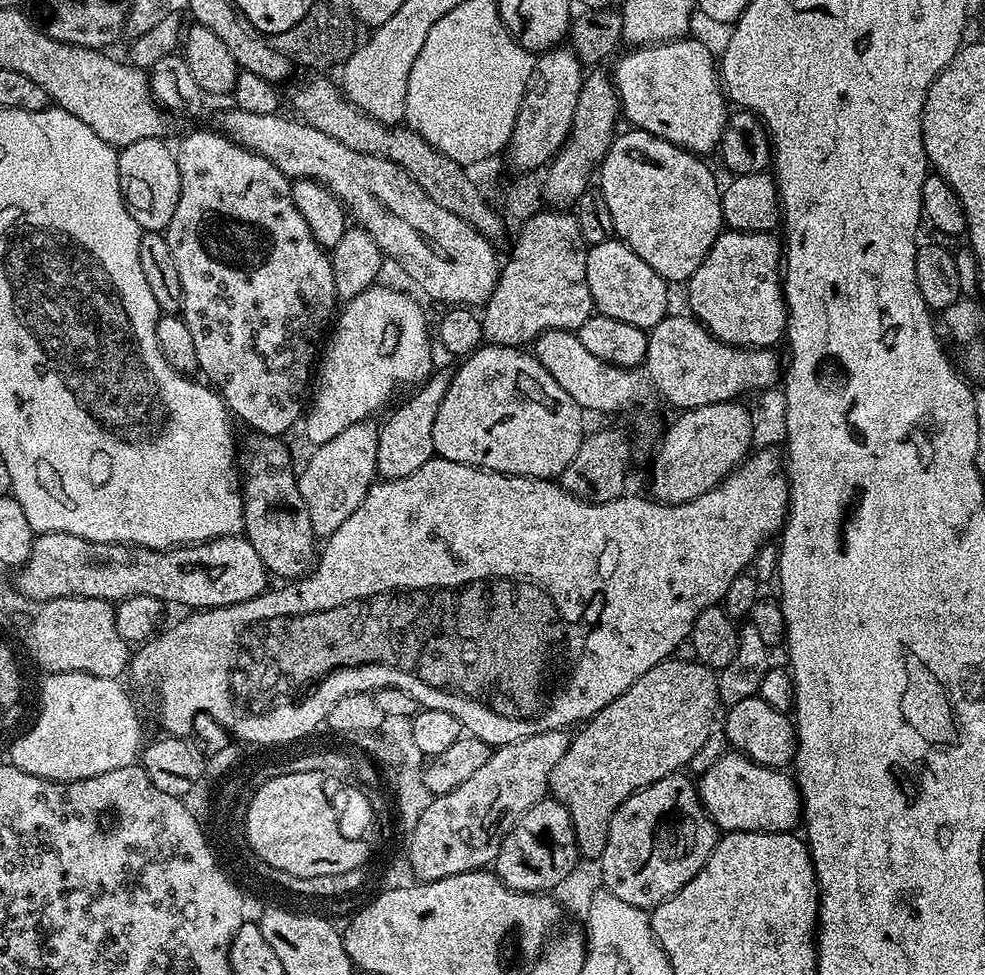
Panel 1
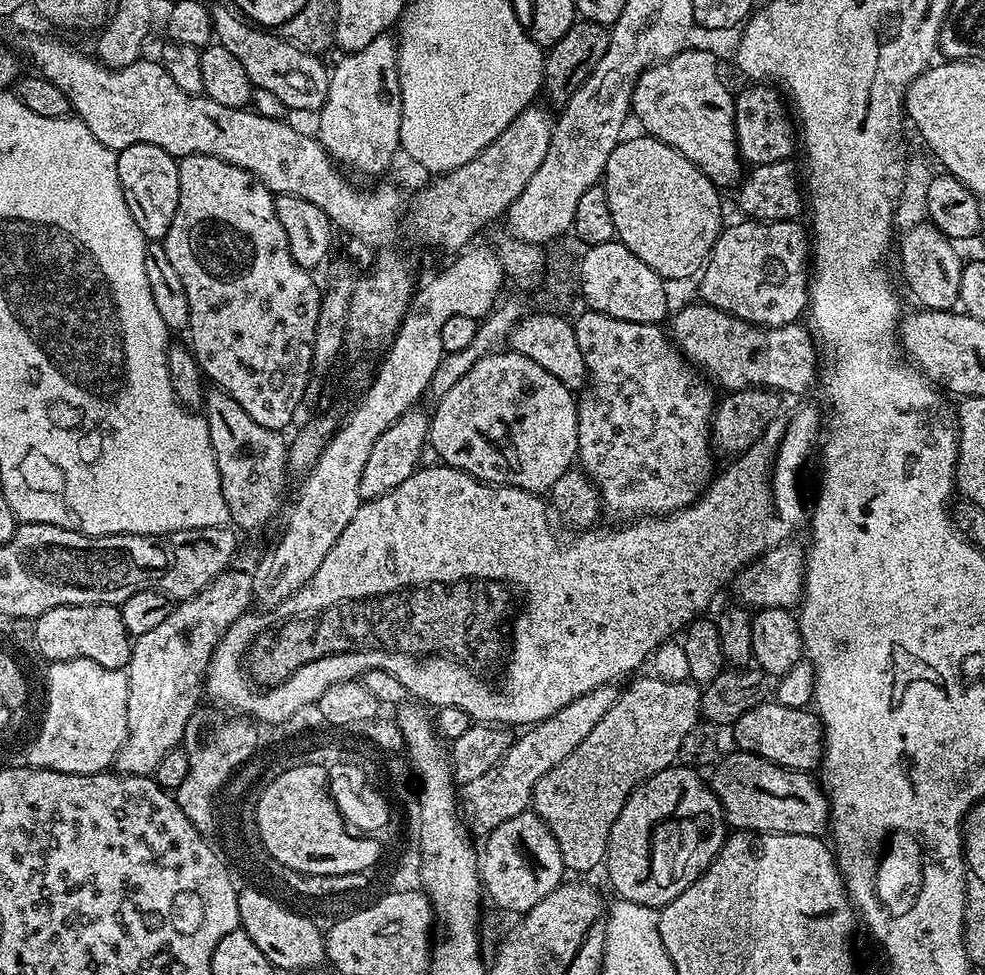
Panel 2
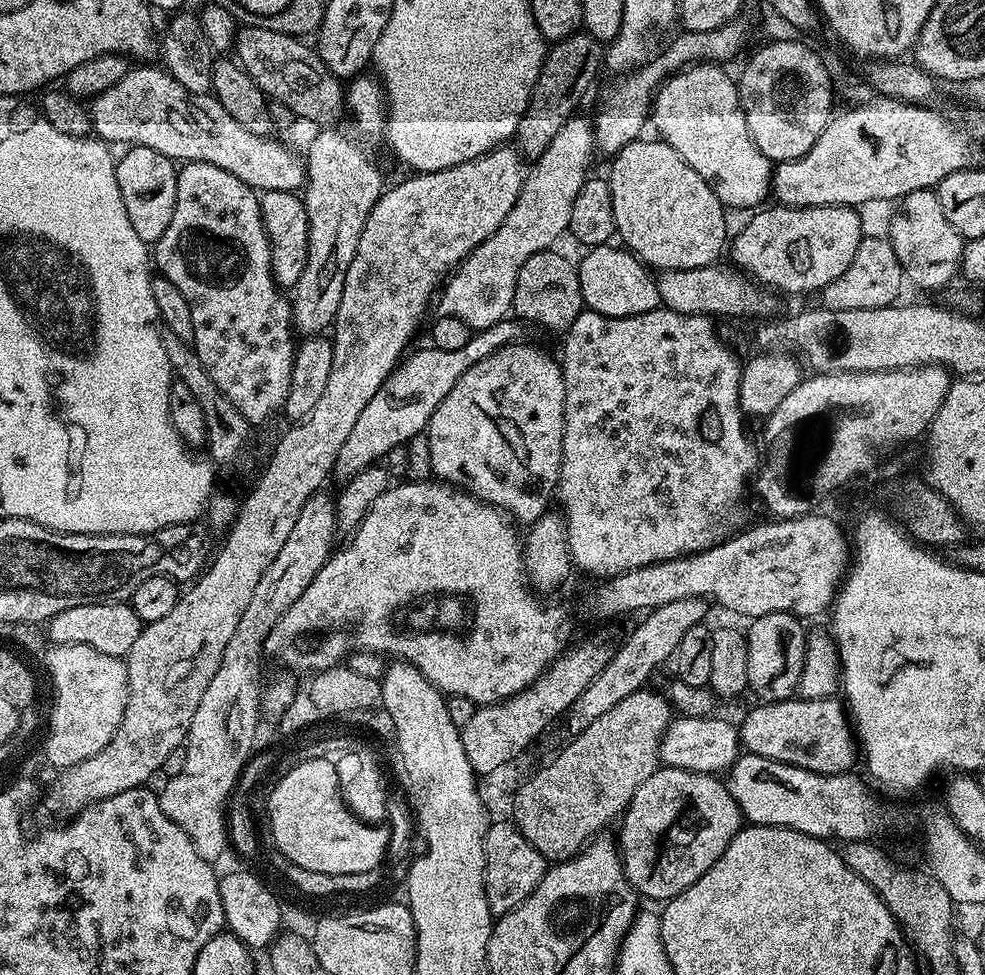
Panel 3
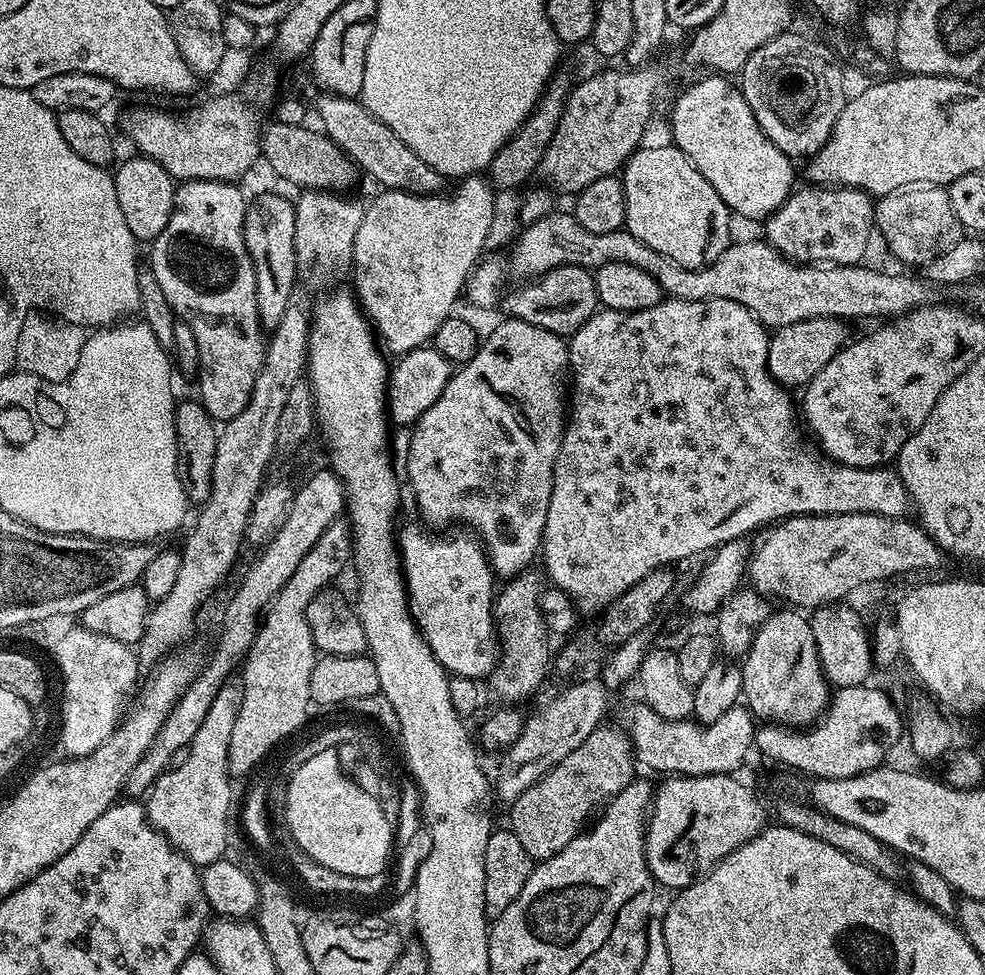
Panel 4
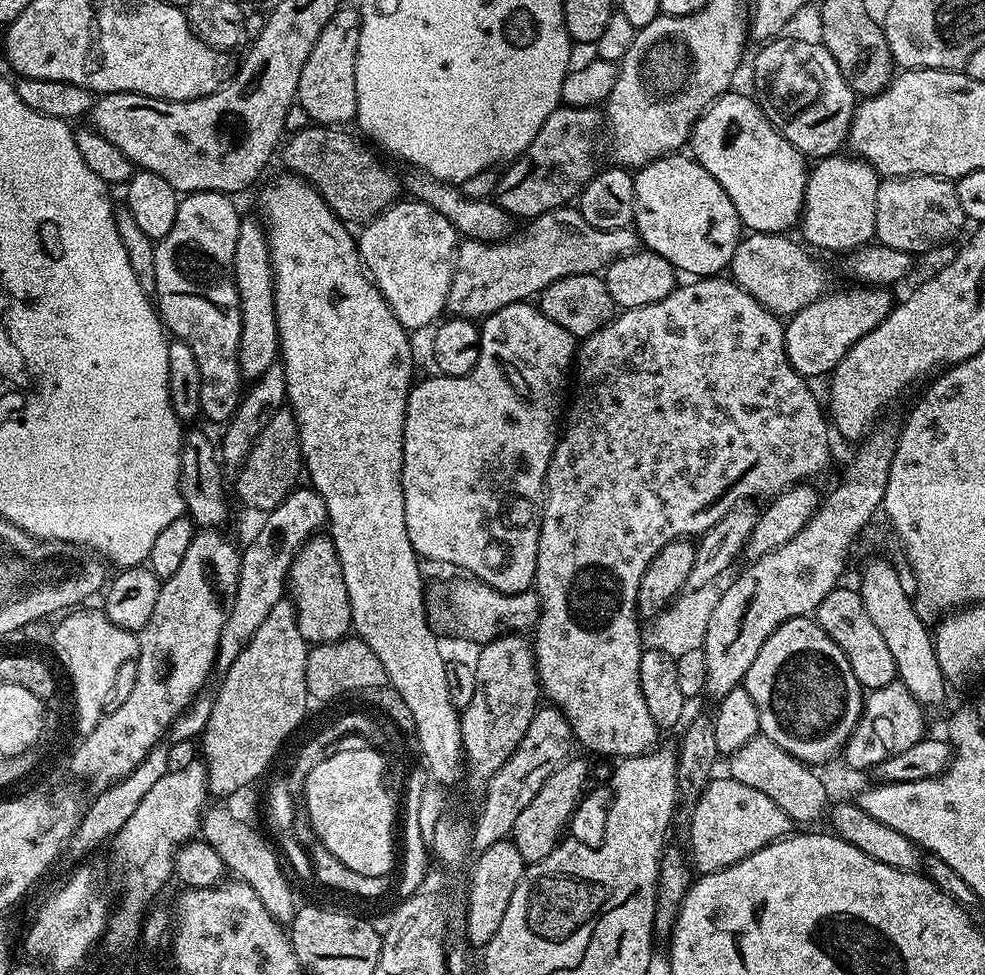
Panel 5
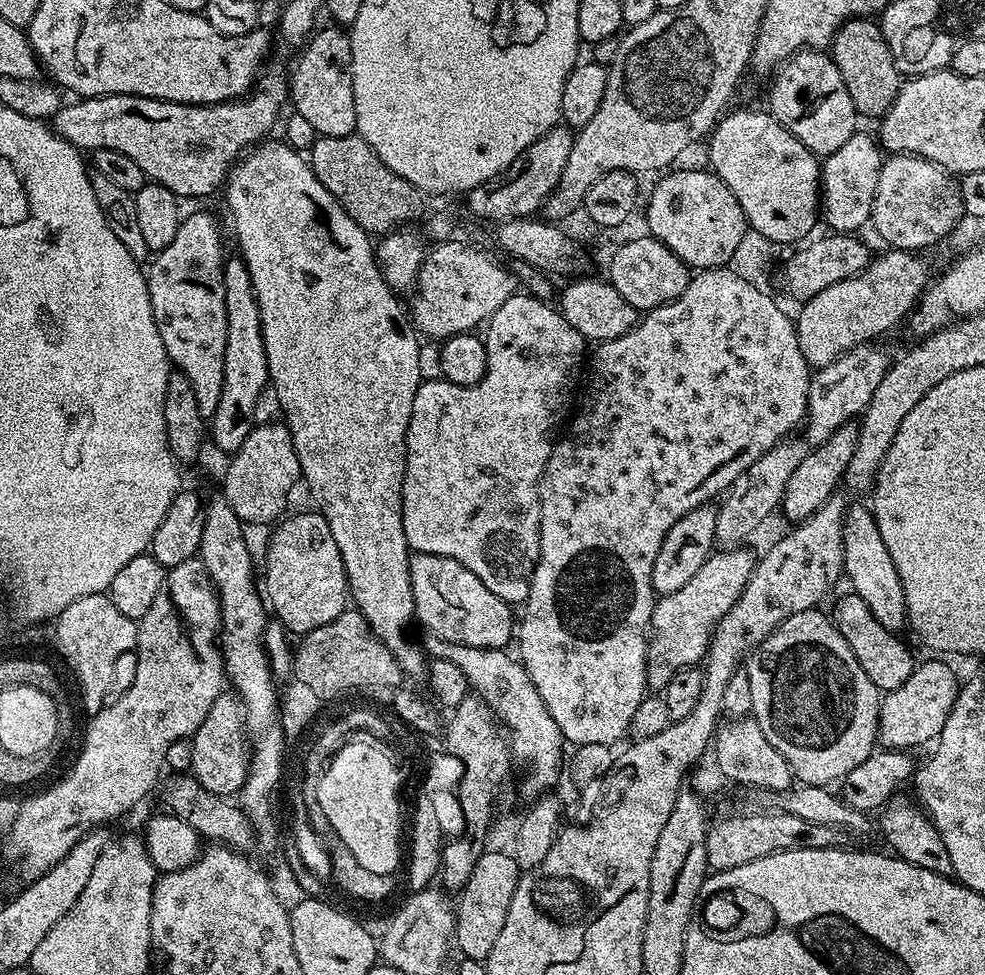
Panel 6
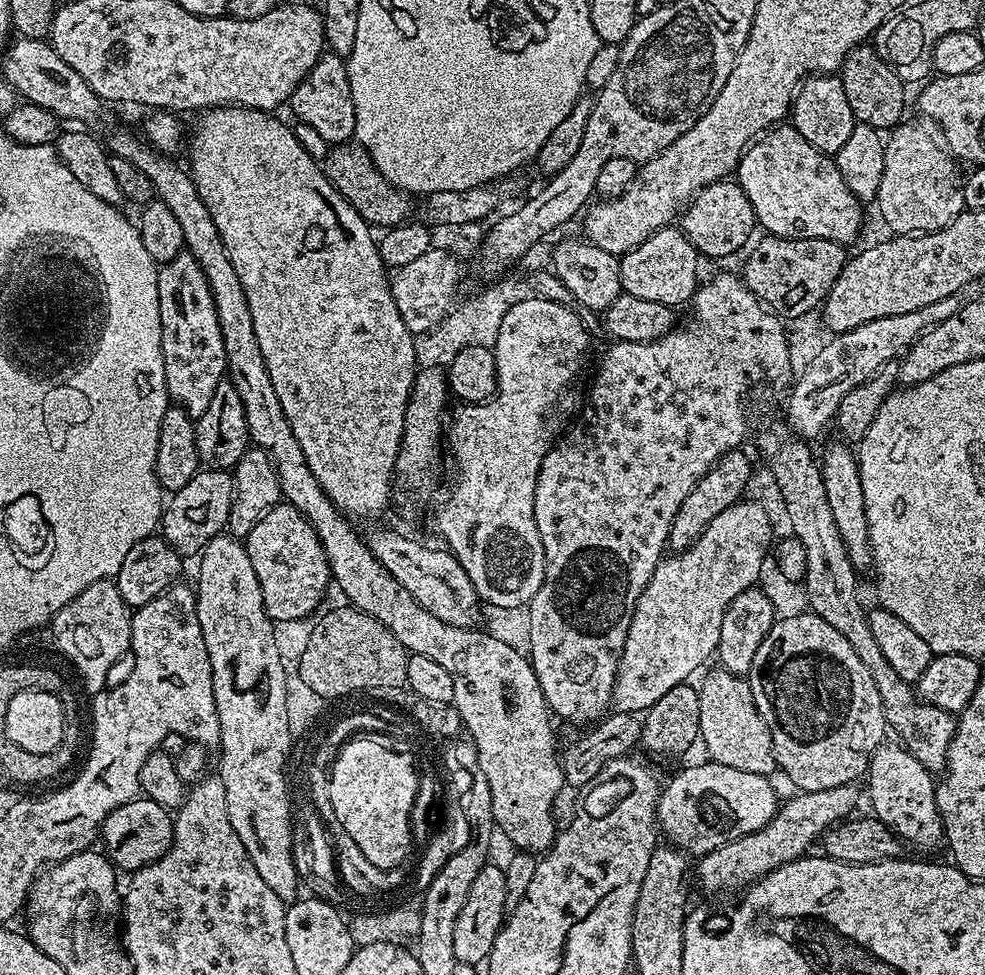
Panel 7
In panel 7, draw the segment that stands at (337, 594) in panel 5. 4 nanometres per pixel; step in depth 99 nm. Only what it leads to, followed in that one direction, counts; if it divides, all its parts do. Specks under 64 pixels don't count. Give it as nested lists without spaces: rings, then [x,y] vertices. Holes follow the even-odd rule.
[[[276,504],[262,516],[258,526],[250,530],[246,547],[250,563],[254,565],[254,574],[258,574],[268,616],[274,622],[307,619],[319,606],[332,579],[329,560],[306,517],[292,504]]]

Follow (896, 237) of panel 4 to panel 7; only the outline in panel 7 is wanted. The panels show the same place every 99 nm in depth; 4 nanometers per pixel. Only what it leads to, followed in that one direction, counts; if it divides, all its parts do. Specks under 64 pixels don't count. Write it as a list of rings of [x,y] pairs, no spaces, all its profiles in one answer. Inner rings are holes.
[[[901,123],[891,129],[887,137],[884,146],[886,166],[882,170],[882,186],[875,199],[875,203],[880,204],[880,216],[889,228],[889,233],[897,236],[937,232],[954,222],[954,218],[958,218],[965,211],[962,172],[956,169],[957,161],[939,143],[936,145],[918,125],[908,123]]]

